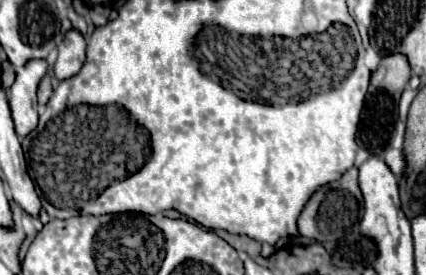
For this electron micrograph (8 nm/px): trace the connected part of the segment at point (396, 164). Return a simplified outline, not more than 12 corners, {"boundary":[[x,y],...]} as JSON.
{"boundary":[[387,149],[385,163],[397,179],[403,177],[403,149]]}

